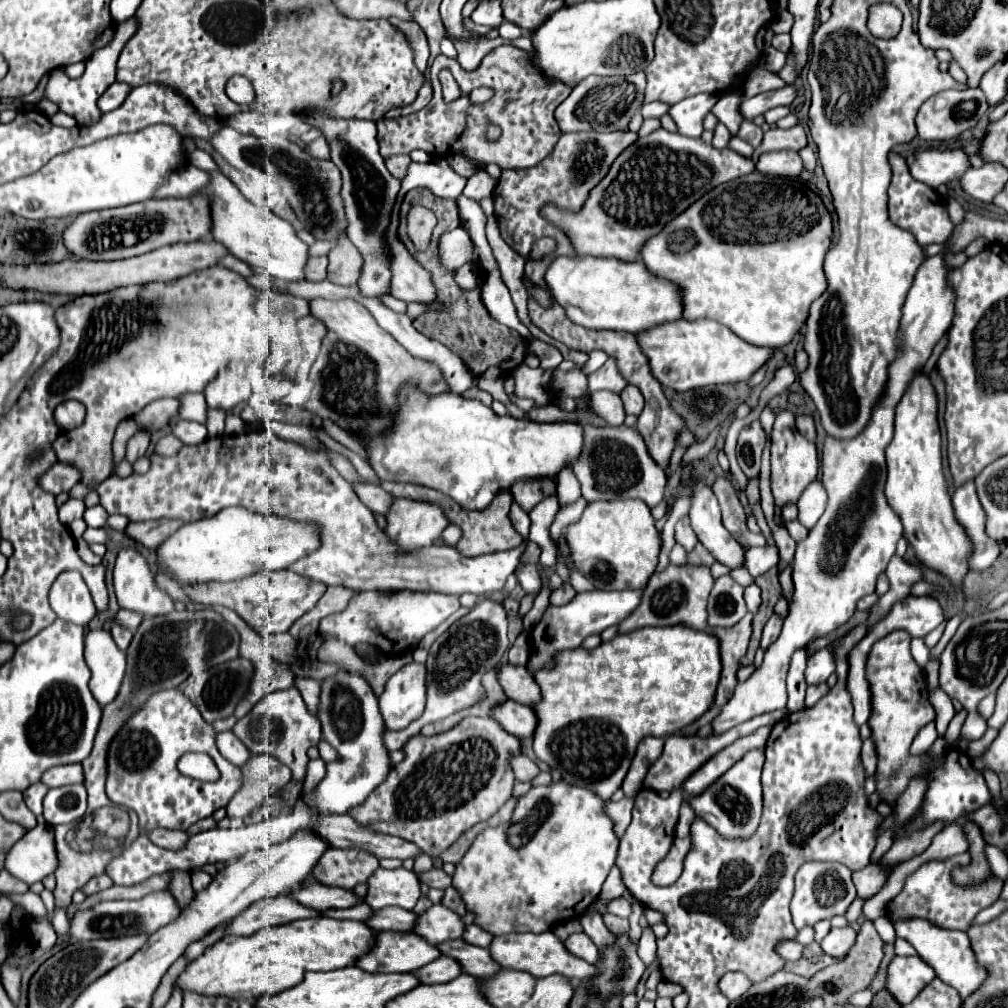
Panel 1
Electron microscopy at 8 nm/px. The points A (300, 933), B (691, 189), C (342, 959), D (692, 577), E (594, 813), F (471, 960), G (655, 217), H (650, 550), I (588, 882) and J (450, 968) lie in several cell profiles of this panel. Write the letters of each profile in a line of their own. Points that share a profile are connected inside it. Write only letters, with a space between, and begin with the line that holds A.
A C
B G
D
E I
F
H
J

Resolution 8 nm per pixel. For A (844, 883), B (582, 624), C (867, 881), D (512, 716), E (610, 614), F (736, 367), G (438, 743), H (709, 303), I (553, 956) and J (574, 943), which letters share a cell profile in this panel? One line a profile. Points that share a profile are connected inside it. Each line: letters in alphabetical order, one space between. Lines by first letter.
A
B E
C
D
F
G
H
I
J

